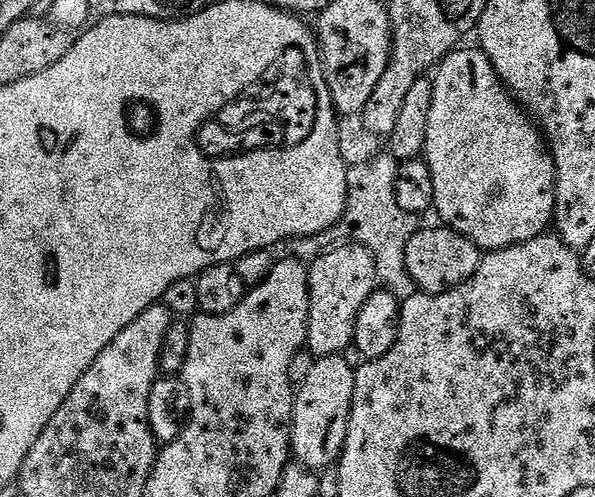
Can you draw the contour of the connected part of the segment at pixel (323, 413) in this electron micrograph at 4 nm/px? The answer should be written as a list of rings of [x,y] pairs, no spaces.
[[[344,355],[315,358],[310,375],[294,393],[290,453],[299,464],[313,471],[335,466],[344,450],[356,382],[356,369],[346,358]]]

